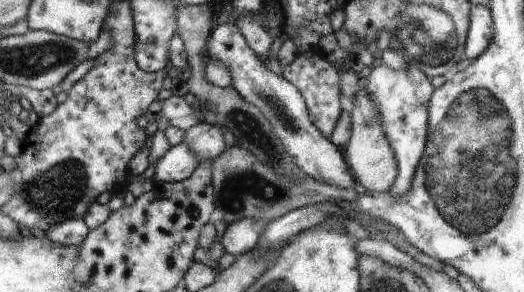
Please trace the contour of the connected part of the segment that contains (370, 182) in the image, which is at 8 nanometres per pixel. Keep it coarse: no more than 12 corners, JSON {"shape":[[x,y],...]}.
{"shape":[[359,78],[345,162],[368,193],[388,193],[399,164]]}

